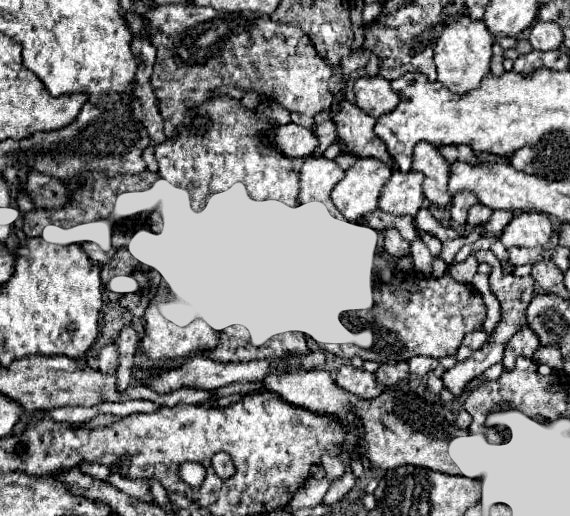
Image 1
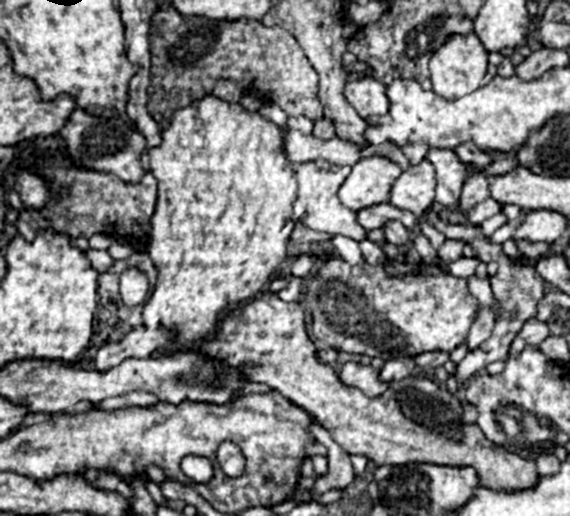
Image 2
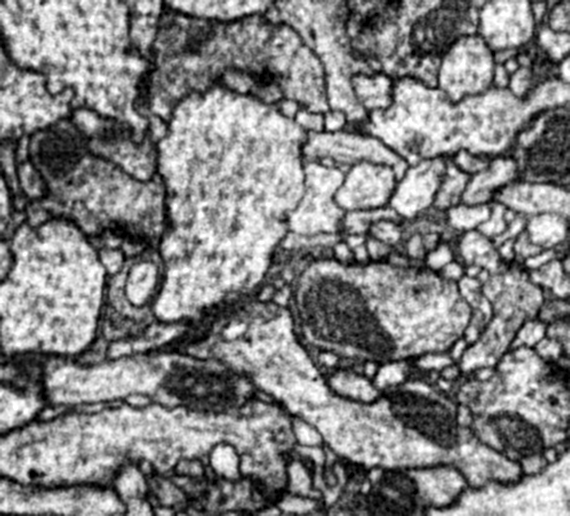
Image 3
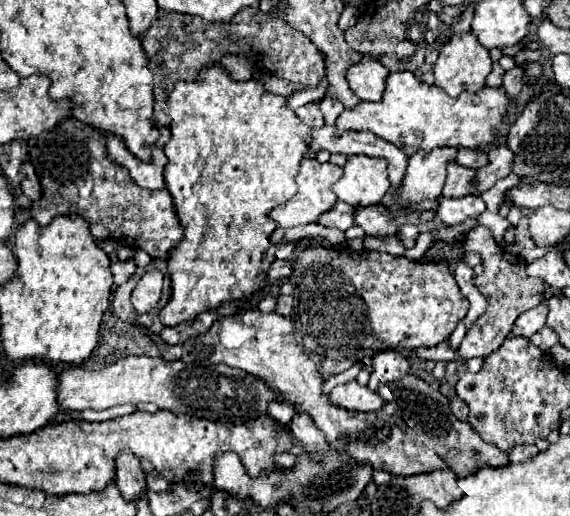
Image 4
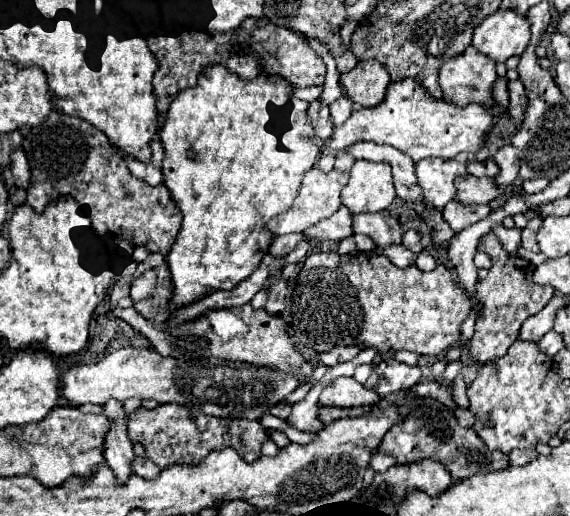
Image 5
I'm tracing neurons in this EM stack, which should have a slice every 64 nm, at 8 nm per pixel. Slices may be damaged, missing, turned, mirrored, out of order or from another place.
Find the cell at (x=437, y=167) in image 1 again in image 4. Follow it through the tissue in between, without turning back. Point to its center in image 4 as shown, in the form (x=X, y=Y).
(x=458, y=185)

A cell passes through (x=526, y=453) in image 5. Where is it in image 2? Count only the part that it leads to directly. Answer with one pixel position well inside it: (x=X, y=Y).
(x=548, y=465)

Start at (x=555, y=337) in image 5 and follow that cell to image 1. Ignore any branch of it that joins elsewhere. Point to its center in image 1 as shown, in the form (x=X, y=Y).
(x=549, y=359)

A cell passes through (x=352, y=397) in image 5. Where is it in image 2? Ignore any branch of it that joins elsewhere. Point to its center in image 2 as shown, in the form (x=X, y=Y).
(x=365, y=378)

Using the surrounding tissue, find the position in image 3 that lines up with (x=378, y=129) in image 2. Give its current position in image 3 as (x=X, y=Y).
(x=384, y=124)

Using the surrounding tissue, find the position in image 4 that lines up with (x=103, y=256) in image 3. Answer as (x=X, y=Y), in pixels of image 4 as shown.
(x=108, y=263)

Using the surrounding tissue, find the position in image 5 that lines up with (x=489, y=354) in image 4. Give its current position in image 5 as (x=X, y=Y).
(x=494, y=361)

